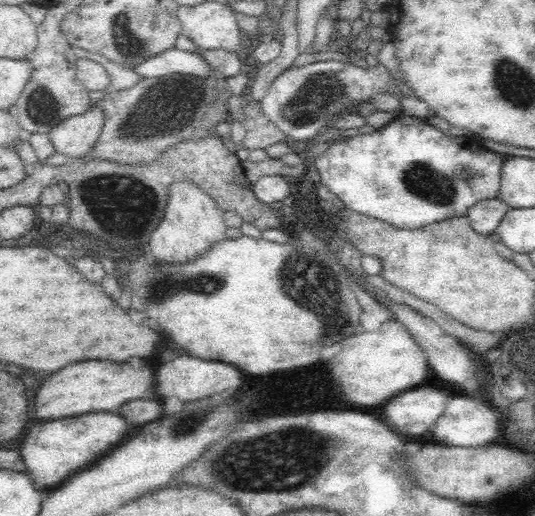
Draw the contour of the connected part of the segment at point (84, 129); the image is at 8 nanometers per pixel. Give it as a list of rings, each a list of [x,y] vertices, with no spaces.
[[[94,106],[92,110],[80,116],[70,116],[62,120],[46,136],[50,138],[56,154],[66,156],[68,160],[80,160],[88,156],[90,148],[100,136],[102,126],[104,126],[104,112],[102,108]]]

